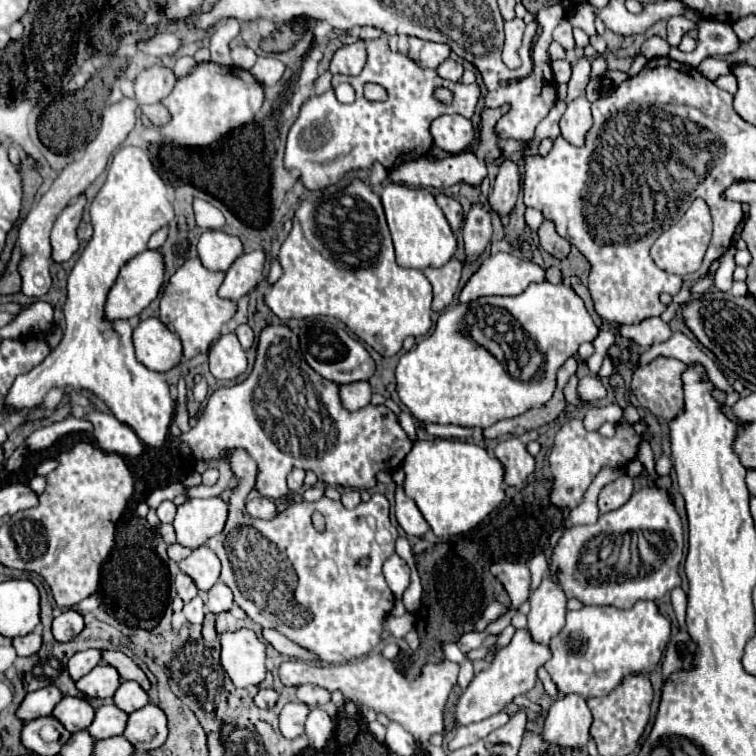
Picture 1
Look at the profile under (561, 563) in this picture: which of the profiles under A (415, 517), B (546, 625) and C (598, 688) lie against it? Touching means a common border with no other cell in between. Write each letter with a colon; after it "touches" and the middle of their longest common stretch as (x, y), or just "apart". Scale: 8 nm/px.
A: apart
B: touches (558, 586)
C: touches (620, 608)

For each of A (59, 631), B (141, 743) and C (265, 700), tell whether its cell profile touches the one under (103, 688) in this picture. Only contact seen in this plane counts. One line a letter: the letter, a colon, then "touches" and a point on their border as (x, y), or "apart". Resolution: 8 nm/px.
A: apart
B: apart
C: apart

